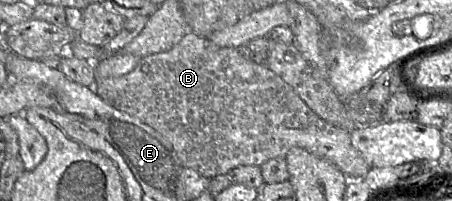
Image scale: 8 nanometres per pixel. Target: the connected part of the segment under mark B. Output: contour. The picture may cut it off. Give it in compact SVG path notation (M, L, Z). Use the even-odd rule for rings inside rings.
M188 32L181 42L169 51L140 58L136 68L126 75L111 78L96 76L93 89L112 107L126 112L154 128L171 143L183 168L191 168L209 180L219 175L229 174L234 168L240 165L261 166L270 159L285 157L288 151L294 147L303 148L317 157L330 162L348 178L348 181L363 180L370 170L369 164L358 150L353 147L350 139L350 131L336 127L320 118L281 77L271 71L266 65L259 65L245 59L237 48L217 46L208 38L198 36L193 32Z

